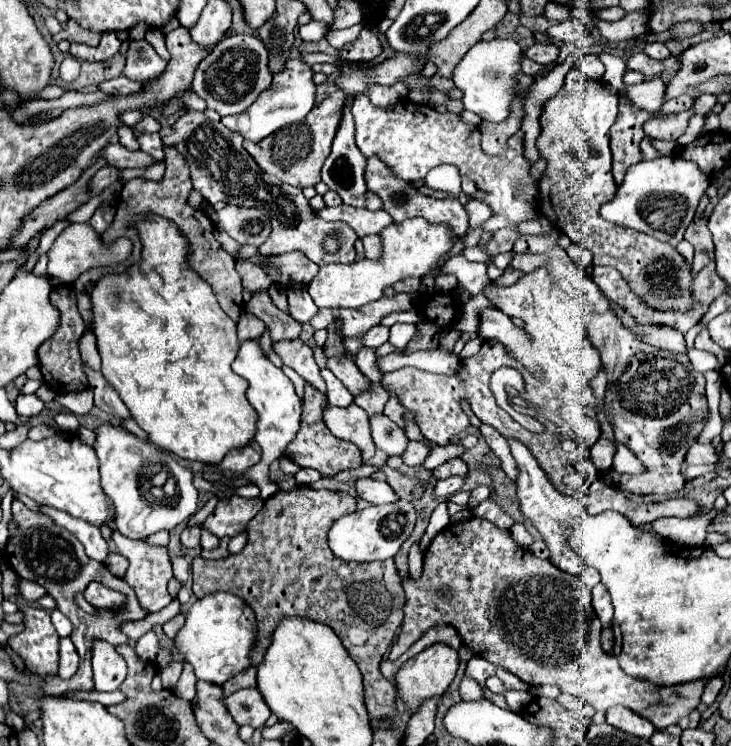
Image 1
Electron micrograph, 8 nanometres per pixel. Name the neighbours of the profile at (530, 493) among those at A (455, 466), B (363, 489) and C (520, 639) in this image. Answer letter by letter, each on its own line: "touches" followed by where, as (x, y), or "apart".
A: apart
B: apart
C: touches (559, 567)

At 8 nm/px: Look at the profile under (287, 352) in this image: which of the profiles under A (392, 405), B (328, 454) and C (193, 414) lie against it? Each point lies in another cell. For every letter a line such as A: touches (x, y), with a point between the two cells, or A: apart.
A: apart
B: touches (315, 387)
C: apart

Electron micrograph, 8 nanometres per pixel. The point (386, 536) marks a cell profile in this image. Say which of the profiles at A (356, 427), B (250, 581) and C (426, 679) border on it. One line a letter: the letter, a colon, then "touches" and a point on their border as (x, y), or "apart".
A: apart
B: touches (339, 557)
C: apart

